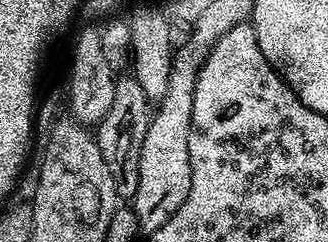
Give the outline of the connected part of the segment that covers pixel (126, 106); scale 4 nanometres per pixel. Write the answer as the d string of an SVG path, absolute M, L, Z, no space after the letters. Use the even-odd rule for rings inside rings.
M122 76L116 78L114 102L101 124L96 126L95 136L99 151L103 151L107 171L111 171L111 179L115 179L118 198L132 199L135 187L139 187L139 151L149 130L151 100L144 94L134 76Z

